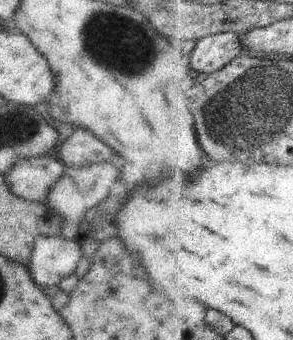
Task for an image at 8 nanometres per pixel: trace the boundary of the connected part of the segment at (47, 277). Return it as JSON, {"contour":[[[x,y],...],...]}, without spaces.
{"contour":[[[62,235],[54,238],[38,236],[29,258],[28,270],[43,290],[58,286],[61,280],[75,272],[83,254],[76,239],[68,239]]]}

